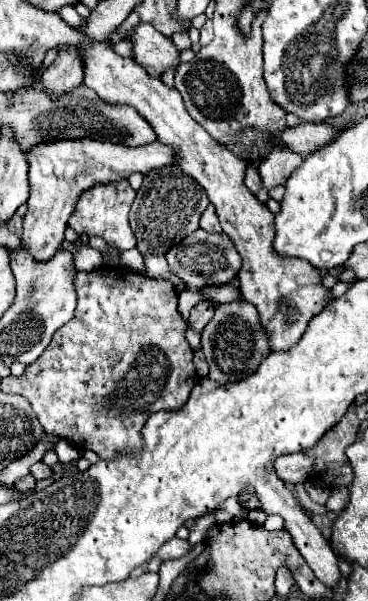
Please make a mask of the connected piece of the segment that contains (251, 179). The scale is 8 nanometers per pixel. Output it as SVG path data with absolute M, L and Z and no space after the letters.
M248 164L248 168L246 168L244 184L248 186L248 190L250 190L252 194L256 194L256 192L260 190L260 176L258 176L258 170L256 170L256 168L252 168L250 164Z

